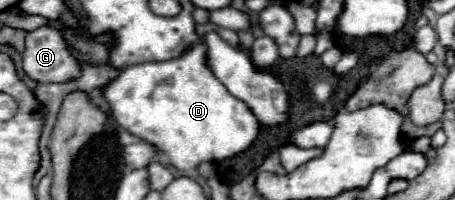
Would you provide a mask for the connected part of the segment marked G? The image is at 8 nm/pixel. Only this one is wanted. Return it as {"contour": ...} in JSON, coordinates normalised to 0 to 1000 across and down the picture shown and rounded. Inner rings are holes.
{"contour":[[[105,130],[57,170],[48,350],[79,410],[145,410],[176,370],[171,310],[145,250],[132,160]]]}

